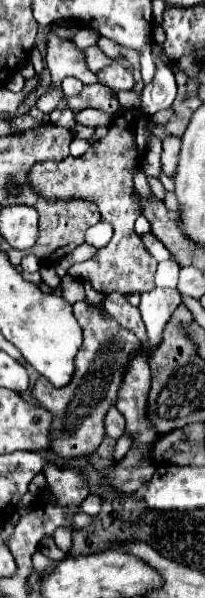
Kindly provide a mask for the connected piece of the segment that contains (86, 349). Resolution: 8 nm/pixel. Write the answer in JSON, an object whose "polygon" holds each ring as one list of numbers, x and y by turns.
{"polygon":[[80,301,74,305,74,315,82,327,84,343,76,355,76,373,72,375,72,381,64,385,64,389,56,389,46,377,36,379,30,397,44,409,48,409,52,417,52,445,50,451,66,461,76,457,92,455,98,445,104,439,104,415,110,405,116,403,118,385,122,381,124,367,132,353,140,351,140,341,134,333,128,333,124,327,120,327,110,315,100,317,96,309]]}

